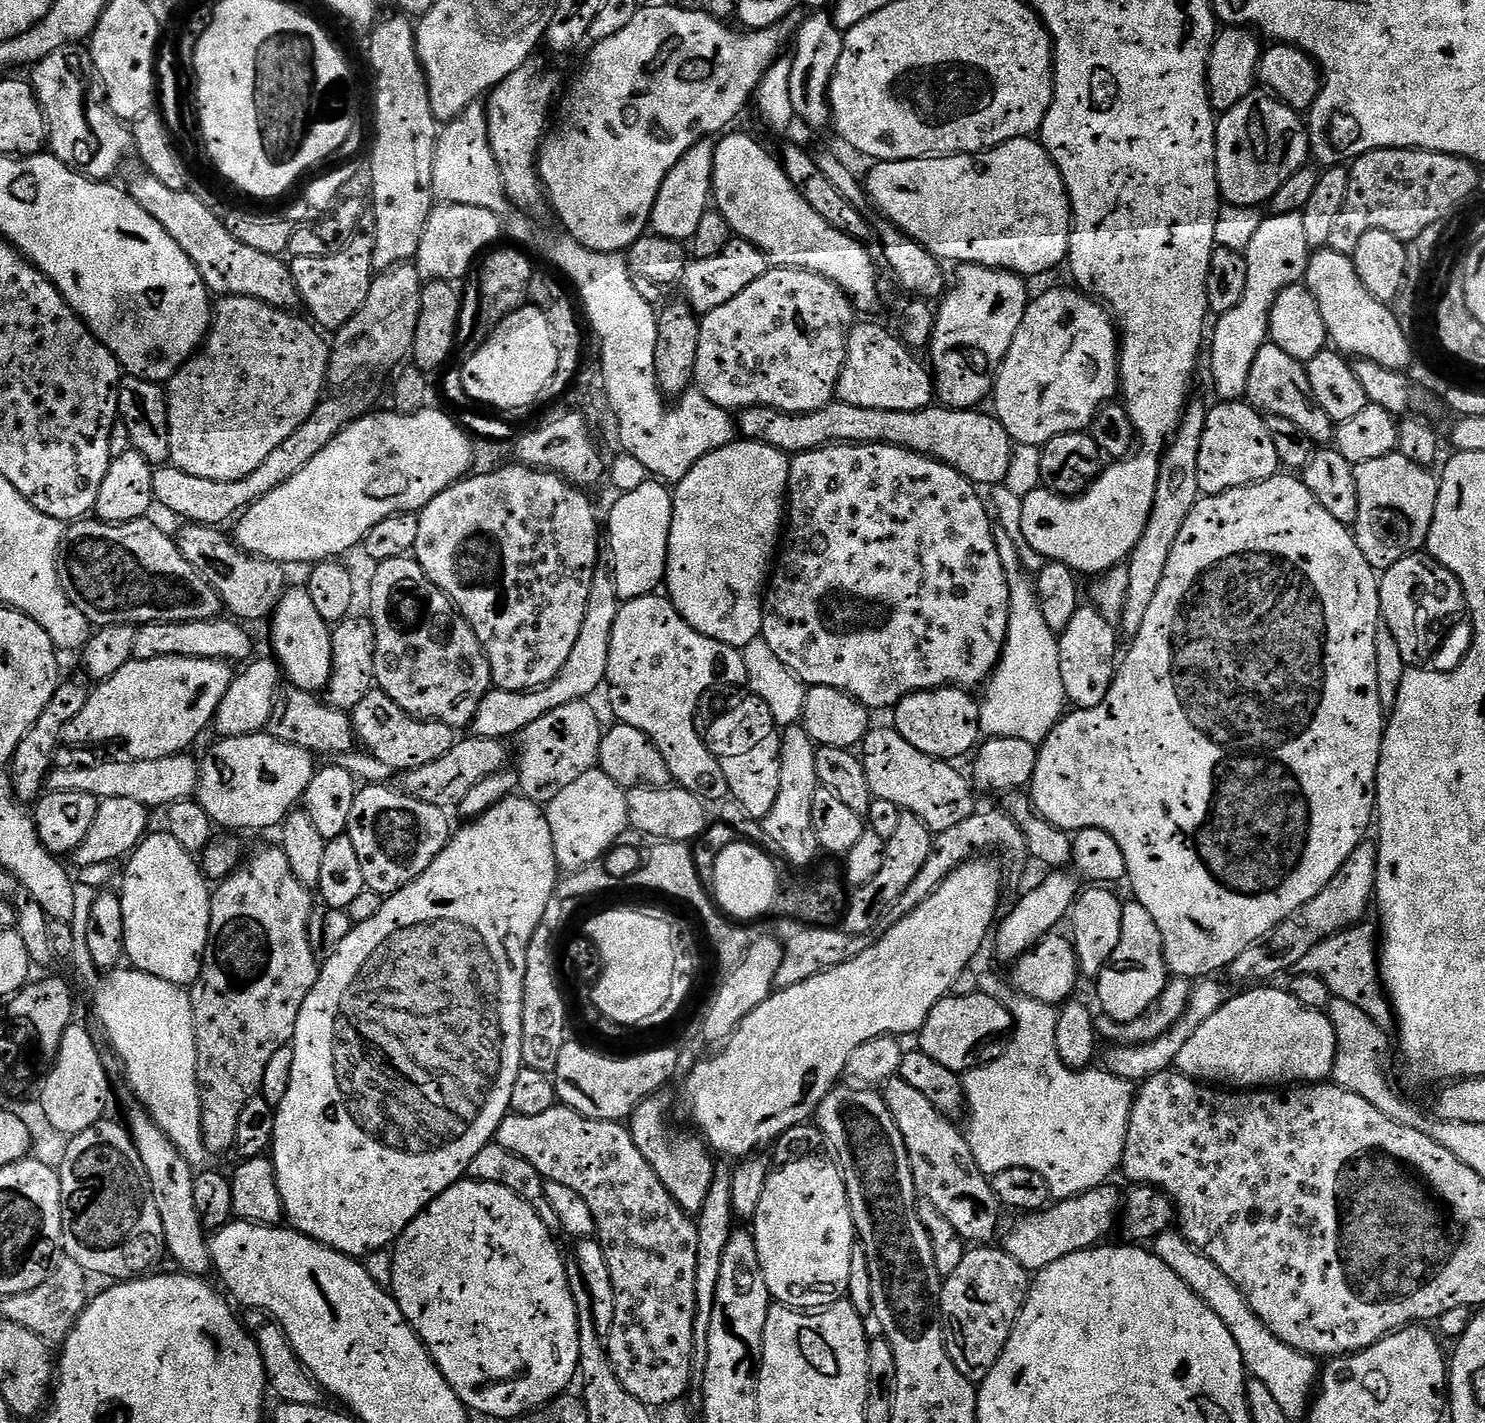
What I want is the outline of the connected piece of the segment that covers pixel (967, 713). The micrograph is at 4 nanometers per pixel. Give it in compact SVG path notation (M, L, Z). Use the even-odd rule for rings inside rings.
M945 686L942 688L932 688L928 692L912 692L909 696L903 696L900 701L894 705L896 712L896 721L894 727L914 750L922 750L922 754L930 754L939 760L949 762L959 761L959 756L964 756L973 751L981 743L982 733L980 730L980 704L971 691L955 686Z

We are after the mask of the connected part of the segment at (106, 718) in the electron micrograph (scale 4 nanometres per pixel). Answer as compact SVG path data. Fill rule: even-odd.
M159 656L158 658L150 658L149 660L131 660L126 666L122 666L122 670L118 670L108 679L99 681L89 691L86 706L82 706L82 710L78 715L68 721L64 725L62 734L60 735L60 743L66 749L68 748L104 748L107 744L121 744L124 747L123 755L129 760L153 760L154 758L170 758L178 756L189 751L188 747L199 738L204 732L204 727L211 725L216 718L216 711L222 702L222 698L226 698L226 690L230 690L230 682L234 675L234 668L229 661L215 660L214 658L190 658L189 656Z

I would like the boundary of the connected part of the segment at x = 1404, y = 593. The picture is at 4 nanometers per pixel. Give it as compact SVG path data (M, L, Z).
M1417 554L1402 558L1402 562L1394 562L1394 566L1383 569L1378 583L1382 623L1390 630L1390 634L1394 634L1394 642L1398 642L1398 650L1402 654L1405 665L1427 665L1429 663L1427 660L1439 650L1440 643L1447 638L1448 631L1459 622L1460 615L1465 615L1464 591L1458 578L1431 556Z

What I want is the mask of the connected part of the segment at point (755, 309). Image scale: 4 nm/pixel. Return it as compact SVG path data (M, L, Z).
M769 267L758 282L742 294L722 302L718 310L703 313L698 338L694 388L714 406L743 410L766 406L783 412L813 412L833 403L836 383L848 350L848 333L854 327L854 305L838 285L805 268Z

